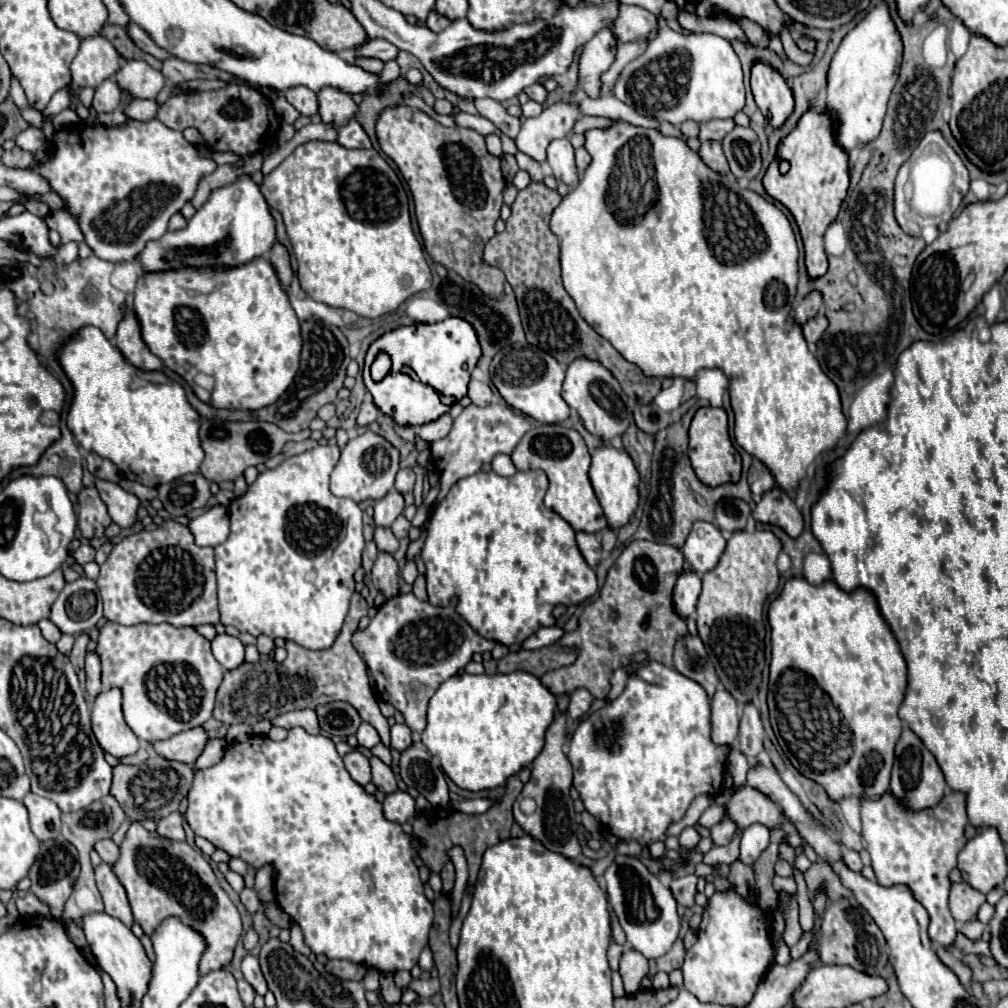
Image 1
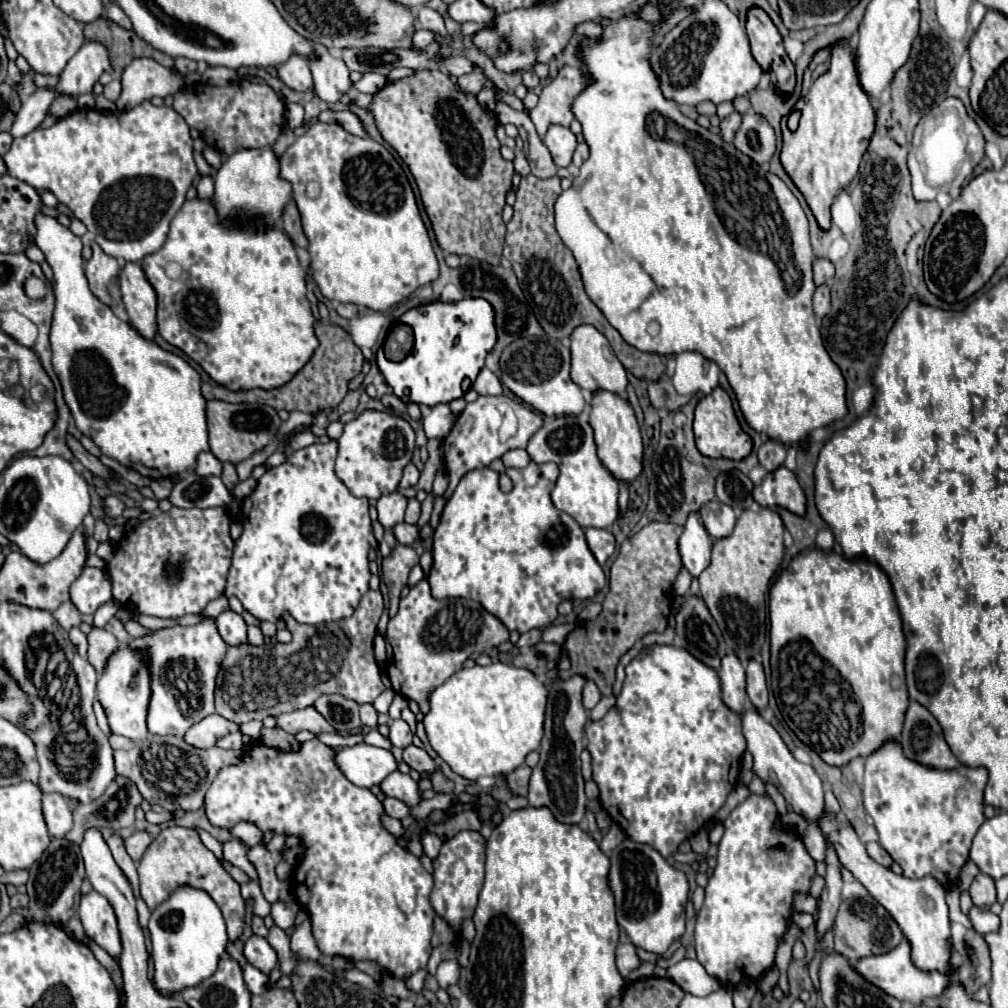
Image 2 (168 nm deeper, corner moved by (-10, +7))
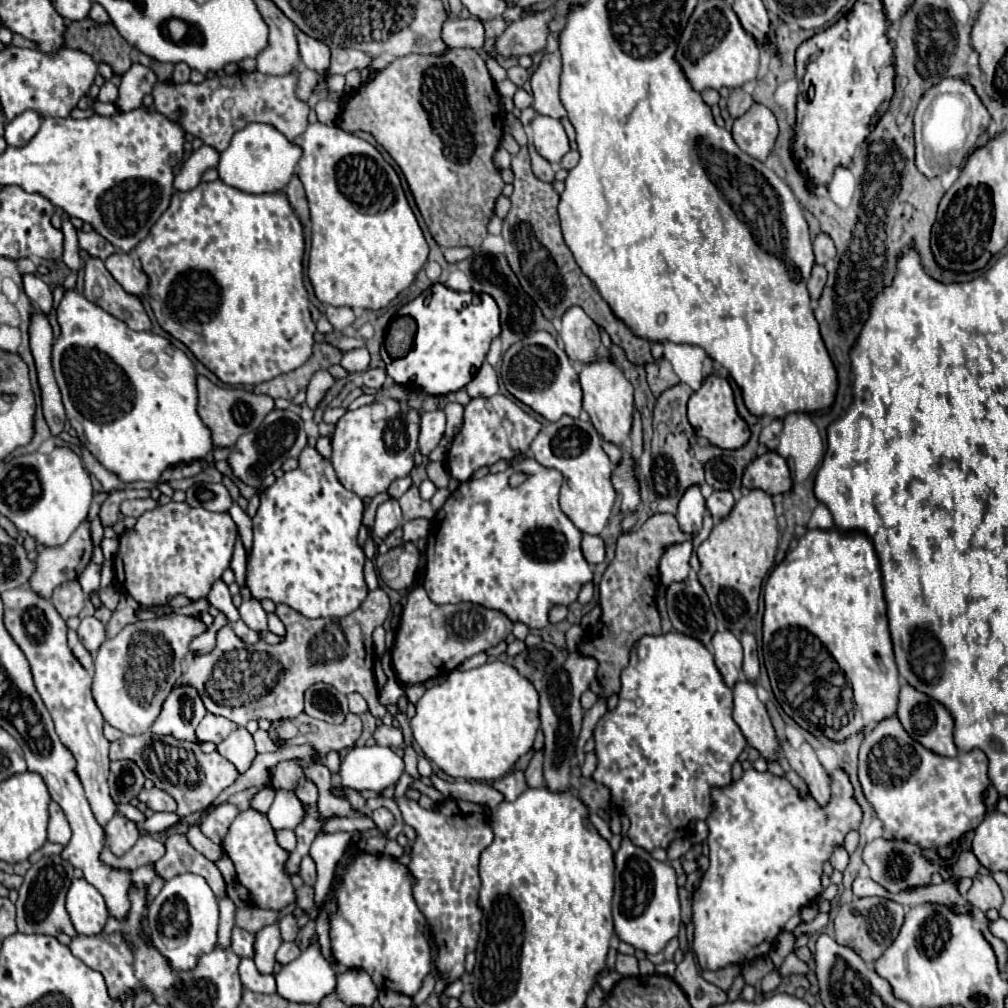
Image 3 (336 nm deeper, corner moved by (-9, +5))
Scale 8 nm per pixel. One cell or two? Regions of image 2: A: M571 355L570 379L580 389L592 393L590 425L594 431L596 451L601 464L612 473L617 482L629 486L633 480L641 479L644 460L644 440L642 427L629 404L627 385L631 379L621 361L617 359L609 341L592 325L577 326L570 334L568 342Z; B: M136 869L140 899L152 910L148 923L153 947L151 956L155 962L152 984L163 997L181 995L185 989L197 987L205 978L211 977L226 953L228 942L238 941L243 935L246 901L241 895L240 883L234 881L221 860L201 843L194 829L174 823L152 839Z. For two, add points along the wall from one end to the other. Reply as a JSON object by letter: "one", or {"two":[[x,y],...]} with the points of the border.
{"A":{"two":[[592,394],[598,389],[608,389],[625,398]]},"B":{"two":[[152,910],[181,885],[199,888],[208,895],[219,909],[224,921],[228,941]]}}

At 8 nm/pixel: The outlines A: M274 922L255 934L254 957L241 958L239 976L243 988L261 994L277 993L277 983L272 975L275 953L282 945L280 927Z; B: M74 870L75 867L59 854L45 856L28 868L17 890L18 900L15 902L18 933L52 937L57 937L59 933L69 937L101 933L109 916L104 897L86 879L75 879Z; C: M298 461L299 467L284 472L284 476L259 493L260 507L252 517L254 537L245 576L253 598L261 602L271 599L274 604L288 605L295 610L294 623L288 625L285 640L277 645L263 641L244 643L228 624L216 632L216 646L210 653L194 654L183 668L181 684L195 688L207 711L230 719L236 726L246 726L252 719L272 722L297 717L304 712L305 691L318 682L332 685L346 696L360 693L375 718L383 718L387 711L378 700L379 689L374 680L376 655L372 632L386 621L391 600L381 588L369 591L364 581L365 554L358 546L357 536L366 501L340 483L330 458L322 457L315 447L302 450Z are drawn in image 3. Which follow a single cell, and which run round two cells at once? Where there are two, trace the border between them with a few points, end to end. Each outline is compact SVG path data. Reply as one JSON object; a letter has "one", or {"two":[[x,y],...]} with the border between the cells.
{"A":{"two":[[253,958],[255,967],[261,973],[271,974]]},"B":{"two":[[74,878],[66,891],[64,905],[69,920],[77,933]]},"C":{"two":[[369,591],[362,602],[344,616],[310,618],[297,610],[295,611]]}}

